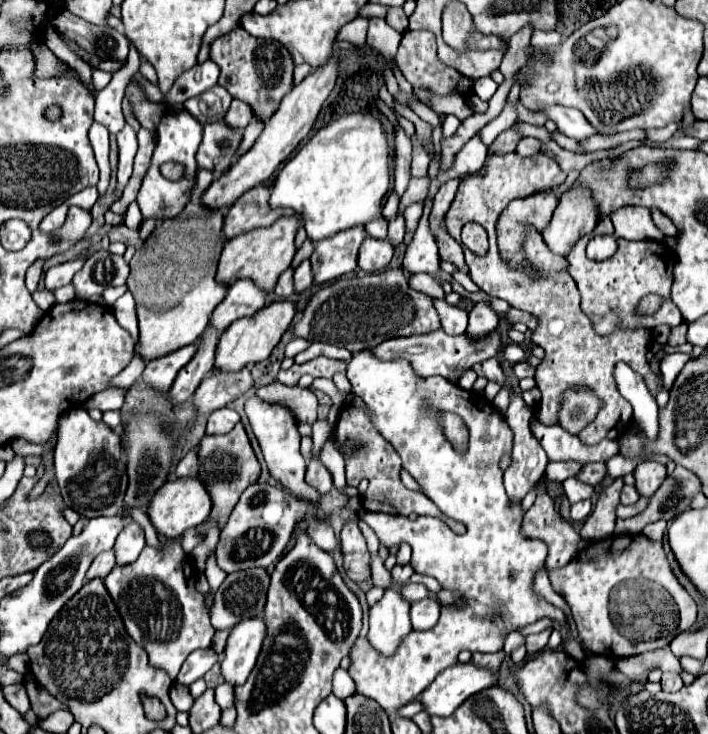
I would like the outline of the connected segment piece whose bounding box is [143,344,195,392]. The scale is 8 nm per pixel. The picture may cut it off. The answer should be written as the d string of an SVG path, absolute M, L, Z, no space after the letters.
M195 344L183 346L181 350L173 350L161 358L147 362L145 372L143 372L145 382L149 382L155 390L161 390L161 392L169 390L177 372L183 368L183 364L191 360L191 354L195 354Z

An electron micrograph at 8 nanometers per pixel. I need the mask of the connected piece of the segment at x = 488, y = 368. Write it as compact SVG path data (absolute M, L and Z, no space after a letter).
M489 358L489 360L477 362L477 364L473 366L473 370L477 372L477 376L485 376L485 378L489 378L489 380L497 380L501 386L505 384L505 376L503 376L503 370L501 370L497 358Z

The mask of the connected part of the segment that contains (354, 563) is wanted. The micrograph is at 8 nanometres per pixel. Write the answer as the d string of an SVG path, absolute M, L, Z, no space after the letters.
M355 520L345 522L341 530L341 552L343 552L343 566L351 580L363 582L371 576L369 570L369 552L365 544L365 536L361 534Z

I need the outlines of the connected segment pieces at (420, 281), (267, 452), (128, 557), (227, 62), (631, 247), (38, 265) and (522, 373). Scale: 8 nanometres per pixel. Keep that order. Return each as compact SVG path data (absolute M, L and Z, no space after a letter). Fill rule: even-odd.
M413 274L411 280L409 280L409 286L417 292L431 296L431 298L443 298L445 296L443 288L429 274Z
M257 396L249 398L247 404L245 404L245 412L247 412L247 418L251 422L251 428L253 428L253 434L257 436L257 442L261 446L261 452L265 456L265 462L267 462L267 468L269 468L269 474L287 490L291 492L295 498L307 502L311 506L311 510L305 514L305 520L307 522L315 522L315 520L321 520L325 518L323 510L321 510L321 494L309 486L305 482L305 458L301 456L299 452L299 432L297 432L297 422L293 418L293 414L285 408L285 406L279 406L279 404L267 404L263 400L259 400Z
M135 520L127 522L127 526L121 530L113 548L115 548L115 554L117 554L117 564L133 562L141 554L141 550L145 548L143 528Z
M235 28L229 34L215 38L211 44L209 60L213 60L221 70L219 84L227 88L227 92L233 98L249 104L255 120L261 122L269 120L277 110L281 98L293 88L295 62L289 50L281 42L267 38L253 38L243 28Z
M603 218L589 236L583 236L577 244L575 250L567 256L569 260L569 274L579 286L581 292L581 306L583 310L593 318L597 334L609 334L617 326L641 326L641 328L655 328L659 324L667 326L679 326L683 322L683 316L679 308L671 300L671 284L673 284L673 268L675 268L675 252L665 244L665 242L655 242L655 240L623 240L617 238L617 252L603 260L595 262L585 256L585 246L587 242L597 235L611 235L614 233L611 220ZM647 294L657 294L663 298L661 308L655 314L639 314L637 306Z
M38 259L27 270L25 276L25 284L27 289L32 294L37 290L39 280L43 274L44 259Z
M517 362L513 366L513 372L515 376L521 380L521 378L535 378L535 366L531 366L529 362Z

